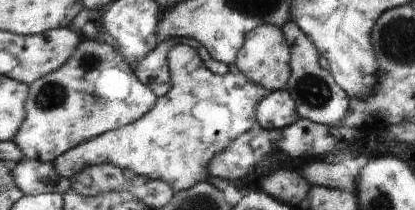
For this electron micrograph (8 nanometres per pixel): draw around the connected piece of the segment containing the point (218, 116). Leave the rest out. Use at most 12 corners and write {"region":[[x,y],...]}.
{"region":[[169,55],[171,91],[54,161],[112,163],[174,193],[254,127],[267,88]]}

